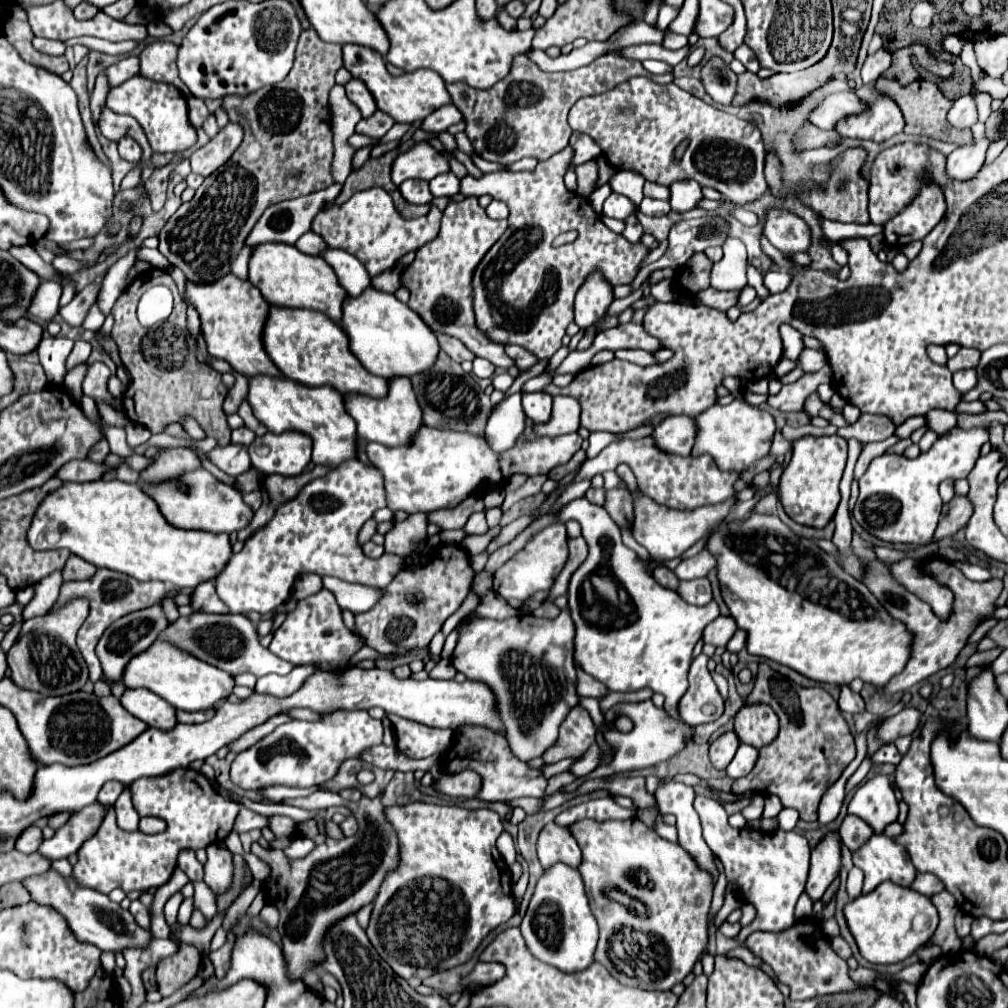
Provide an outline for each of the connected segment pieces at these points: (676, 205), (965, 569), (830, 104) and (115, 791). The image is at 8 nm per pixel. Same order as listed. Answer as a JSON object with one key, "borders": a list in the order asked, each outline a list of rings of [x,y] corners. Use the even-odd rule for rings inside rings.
{"borders":[[[[681,180],[681,182],[673,182],[673,186],[669,186],[671,192],[671,210],[673,212],[685,212],[697,206],[697,202],[703,198],[701,194],[701,186],[693,180]]],[[[954,562],[953,564],[955,564],[970,580],[982,582],[991,578],[990,572],[980,565],[962,562]]],[[[835,92],[825,96],[811,112],[809,120],[821,130],[833,130],[835,122],[861,110],[861,102],[853,92]]],[[[107,782],[103,788],[101,788],[101,794],[97,796],[97,802],[103,802],[103,804],[115,804],[117,796],[123,792],[125,786],[121,786],[121,782]]]]}

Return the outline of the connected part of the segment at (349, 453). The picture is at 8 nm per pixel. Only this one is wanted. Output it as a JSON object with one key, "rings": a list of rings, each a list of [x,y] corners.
{"rings":[[[251,376],[249,392],[245,398],[255,418],[265,424],[271,432],[281,434],[285,430],[297,430],[313,438],[313,462],[329,464],[331,468],[339,466],[343,460],[357,456],[357,428],[355,420],[345,412],[343,396],[329,386],[309,388],[281,376]]]}

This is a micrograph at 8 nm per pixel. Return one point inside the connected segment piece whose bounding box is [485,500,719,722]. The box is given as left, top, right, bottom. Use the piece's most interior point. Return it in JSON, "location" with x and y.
{"location":[630,632]}

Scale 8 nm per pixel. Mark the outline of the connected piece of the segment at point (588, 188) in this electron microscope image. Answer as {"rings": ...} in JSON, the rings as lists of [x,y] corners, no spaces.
{"rings":[[[589,160],[587,164],[577,166],[575,172],[577,172],[577,194],[587,198],[597,188],[597,174],[599,174],[597,162]]]}

